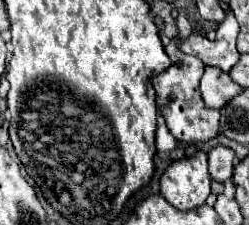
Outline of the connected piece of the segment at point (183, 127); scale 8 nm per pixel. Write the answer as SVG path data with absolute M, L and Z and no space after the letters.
M179 36L171 38L171 42L165 46L165 50L171 58L171 66L165 72L153 76L151 82L153 82L155 94L157 94L157 106L165 118L171 134L181 142L205 142L219 134L219 110L211 110L203 104L203 98L199 94L199 80L201 80L205 64L201 60L197 60L195 56L181 52L179 50L181 42L183 42L183 38L179 38Z

